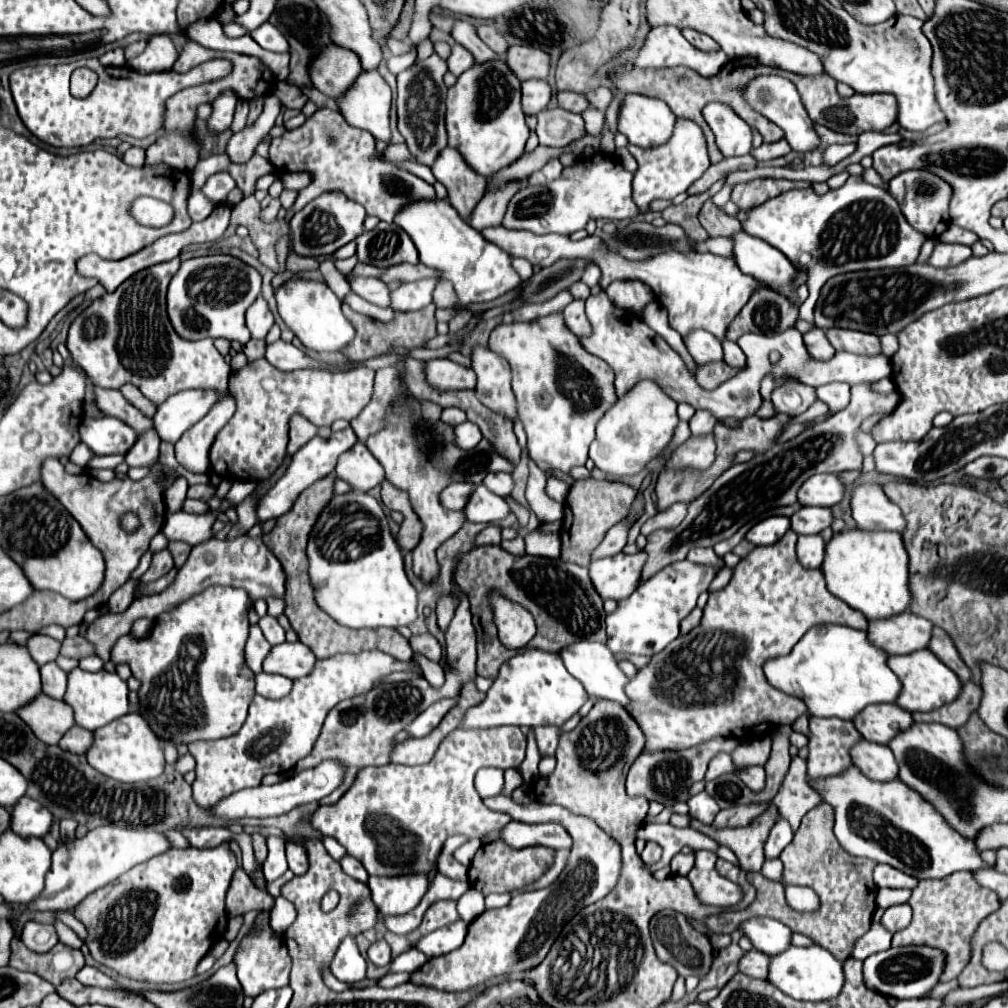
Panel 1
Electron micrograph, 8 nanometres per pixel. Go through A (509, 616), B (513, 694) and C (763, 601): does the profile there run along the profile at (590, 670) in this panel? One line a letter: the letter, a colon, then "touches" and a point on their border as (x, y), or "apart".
A: apart
B: touches (573, 676)
C: touches (626, 694)

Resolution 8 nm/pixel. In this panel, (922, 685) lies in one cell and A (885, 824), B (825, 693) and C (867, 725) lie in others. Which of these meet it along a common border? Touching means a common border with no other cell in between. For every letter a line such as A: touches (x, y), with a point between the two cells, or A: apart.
A: apart
B: touches (897, 677)
C: touches (903, 708)

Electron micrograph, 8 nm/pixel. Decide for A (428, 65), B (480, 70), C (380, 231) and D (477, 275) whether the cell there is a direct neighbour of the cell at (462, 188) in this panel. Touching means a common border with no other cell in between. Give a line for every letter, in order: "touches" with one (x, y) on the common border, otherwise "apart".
A: touches (437, 155)
B: touches (467, 162)
C: apart
D: touches (455, 209)

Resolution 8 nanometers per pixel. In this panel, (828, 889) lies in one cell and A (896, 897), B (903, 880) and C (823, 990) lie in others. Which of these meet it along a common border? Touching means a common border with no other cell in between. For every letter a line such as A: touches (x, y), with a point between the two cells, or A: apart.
A: touches (875, 897)
B: touches (872, 876)
C: touches (829, 951)

